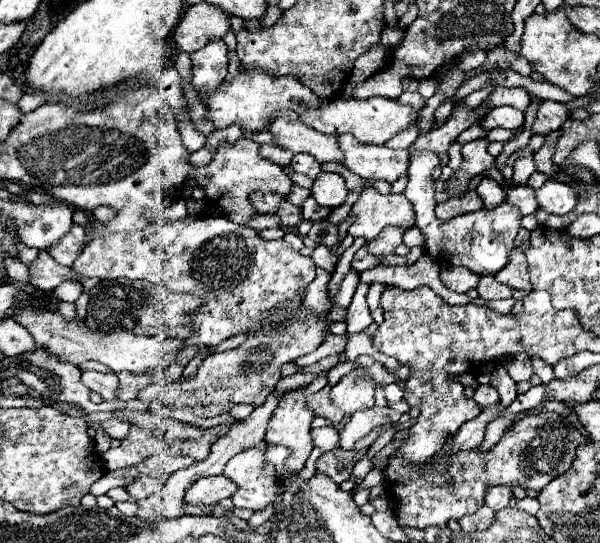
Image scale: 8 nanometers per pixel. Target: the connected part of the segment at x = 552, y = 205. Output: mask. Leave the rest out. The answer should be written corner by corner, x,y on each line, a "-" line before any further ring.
547,180
539,190
535,190
539,208
543,208
549,214
567,214
575,208
577,196
573,194
573,188
559,180

